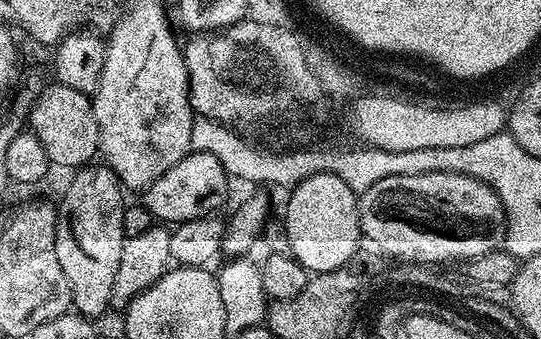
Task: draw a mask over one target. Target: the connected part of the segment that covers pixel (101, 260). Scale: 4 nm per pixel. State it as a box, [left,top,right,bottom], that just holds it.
[55,162,127,318]

